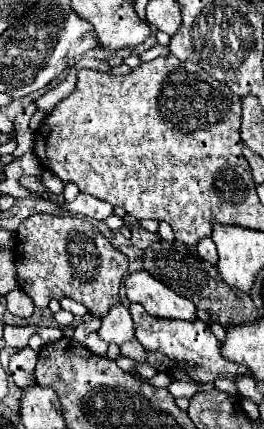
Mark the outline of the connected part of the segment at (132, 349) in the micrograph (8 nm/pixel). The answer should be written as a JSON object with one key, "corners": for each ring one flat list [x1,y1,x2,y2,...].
{"corners":[[131,339,131,341,123,343,123,345,121,345,121,353,123,353,125,357,137,361,137,363,145,363,145,361,147,361,147,351,137,343,137,339]]}

